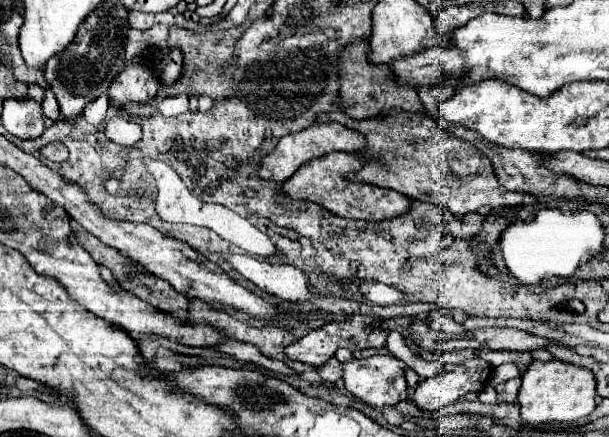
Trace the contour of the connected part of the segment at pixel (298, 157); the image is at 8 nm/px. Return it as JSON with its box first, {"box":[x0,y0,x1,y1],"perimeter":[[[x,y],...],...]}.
{"box":[259,123,367,181],"perimeter":[[[313,123],[311,127],[293,133],[293,135],[285,135],[279,139],[277,147],[271,151],[271,155],[267,155],[267,159],[263,159],[261,169],[259,169],[259,177],[261,179],[273,179],[273,181],[285,181],[289,179],[301,165],[309,163],[311,159],[329,155],[333,151],[361,151],[365,147],[367,139],[353,129],[347,129],[341,123]]]}

